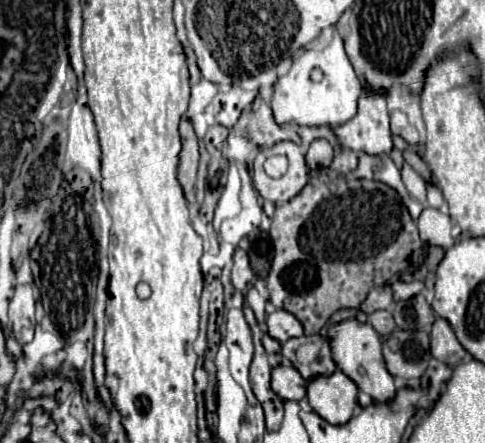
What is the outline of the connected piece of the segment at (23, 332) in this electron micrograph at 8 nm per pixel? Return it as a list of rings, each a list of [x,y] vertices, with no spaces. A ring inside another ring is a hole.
[[[22,287],[24,295],[14,295],[10,301],[8,309],[8,319],[10,319],[10,335],[20,343],[26,345],[34,337],[36,329],[36,319],[34,319],[34,297],[30,287]]]

